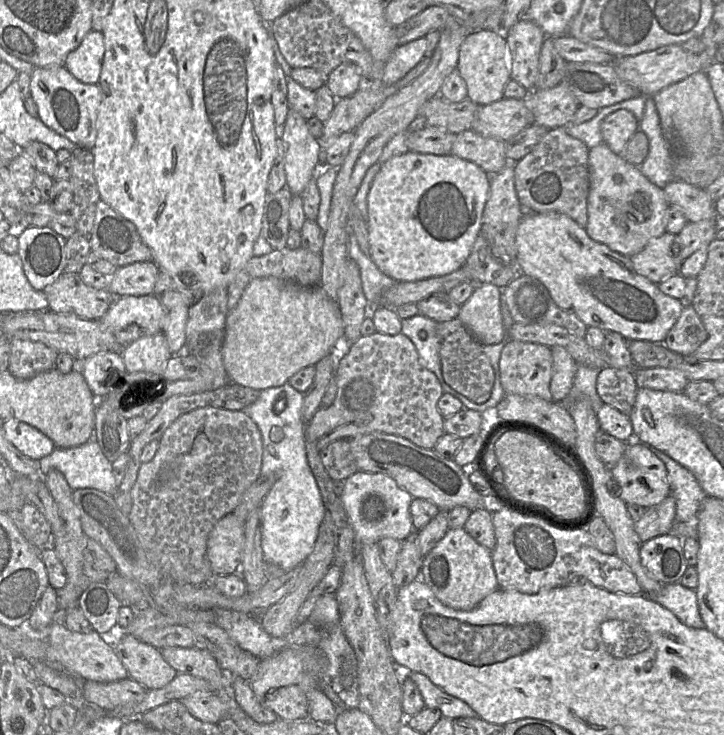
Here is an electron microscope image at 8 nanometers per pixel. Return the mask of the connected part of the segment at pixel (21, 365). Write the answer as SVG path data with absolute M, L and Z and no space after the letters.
M8 339L10 359L8 371L17 379L27 380L56 368L58 352L41 342Z

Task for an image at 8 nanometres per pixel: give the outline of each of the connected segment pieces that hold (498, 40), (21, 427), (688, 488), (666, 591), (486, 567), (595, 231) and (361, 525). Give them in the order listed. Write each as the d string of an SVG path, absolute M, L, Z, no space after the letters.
M497 30L469 32L460 46L456 70L466 83L467 99L476 105L489 105L502 99L505 86L510 79L505 34Z
M9 419L1 422L5 438L22 454L34 461L50 455L55 445L45 434L33 426Z
M650 448L663 461L668 473L671 493L676 502L676 521L695 521L701 504L708 496L696 477L664 452Z
M680 583L665 584L656 595L648 595L670 610L682 623L692 628L705 628L696 591Z
M464 528L449 529L445 536L423 557L420 579L430 587L442 604L461 611L472 610L499 587L491 551L474 540Z
M601 143L589 149L589 193L587 198L587 235L612 251L632 257L651 239L666 232L669 203L663 189L651 183L640 171Z
M358 470L345 480L340 498L354 530L355 555L362 545L378 543L382 538L403 542L413 532L418 532L410 515L410 504L414 498L385 474Z

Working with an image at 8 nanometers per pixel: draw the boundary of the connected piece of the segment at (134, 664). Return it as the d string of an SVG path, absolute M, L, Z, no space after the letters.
M121 633L113 637L116 638L114 651L127 670L129 678L147 690L163 688L177 676L178 672L163 658L160 649L138 640L132 634Z

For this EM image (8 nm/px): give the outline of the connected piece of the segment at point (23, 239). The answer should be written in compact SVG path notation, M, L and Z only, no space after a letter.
M47 226L15 231L25 276L35 290L43 291L64 273L67 240Z

